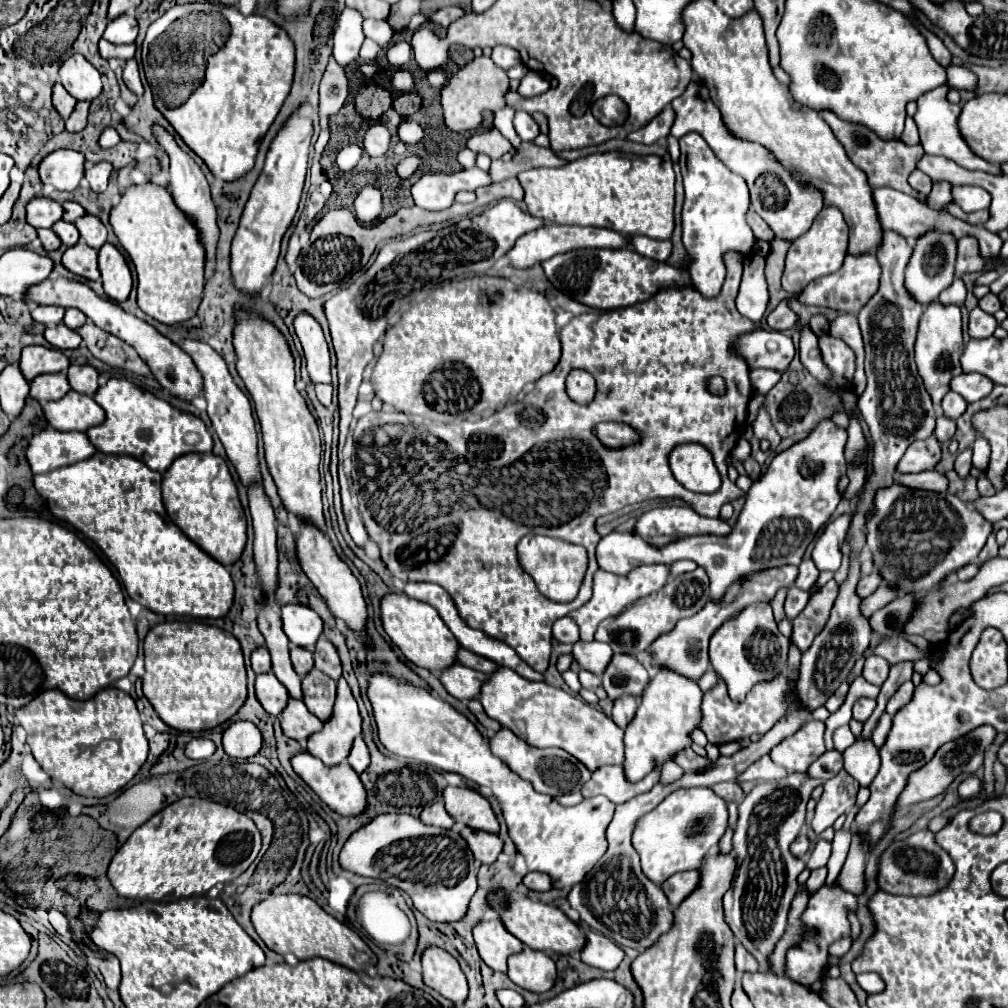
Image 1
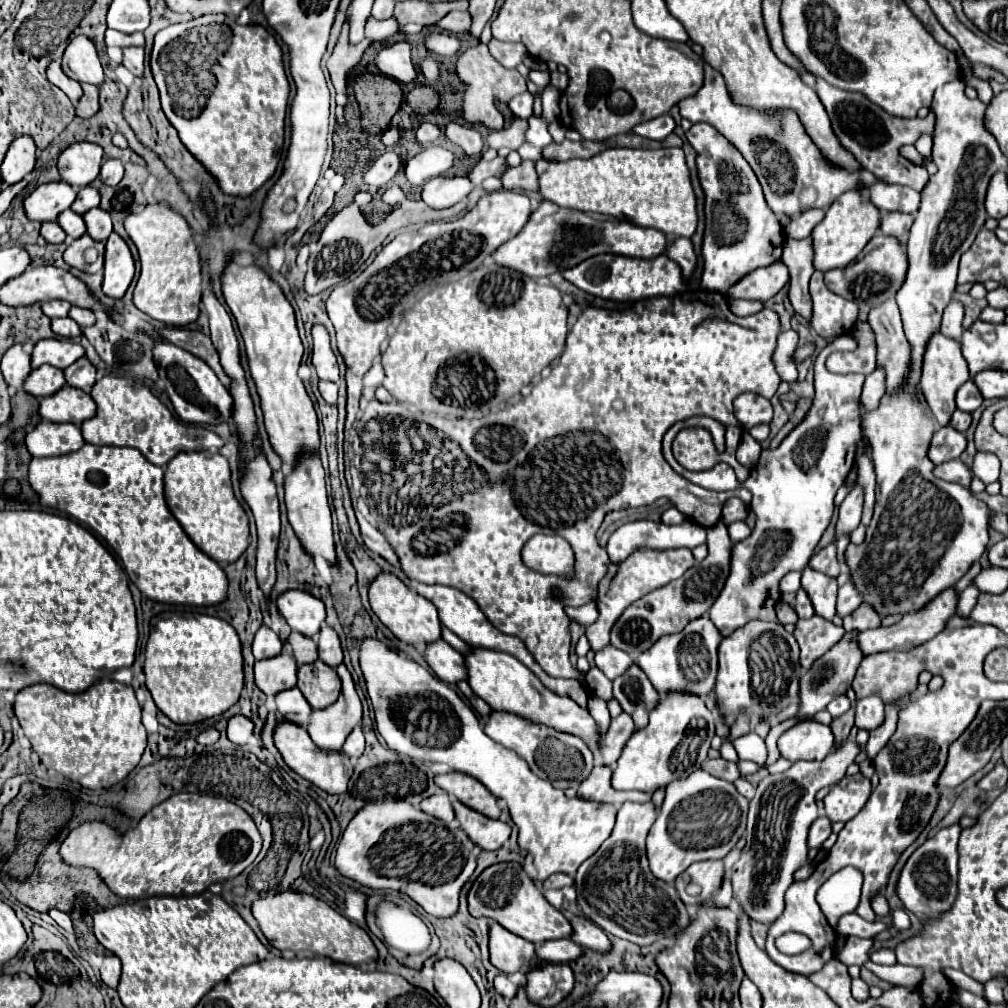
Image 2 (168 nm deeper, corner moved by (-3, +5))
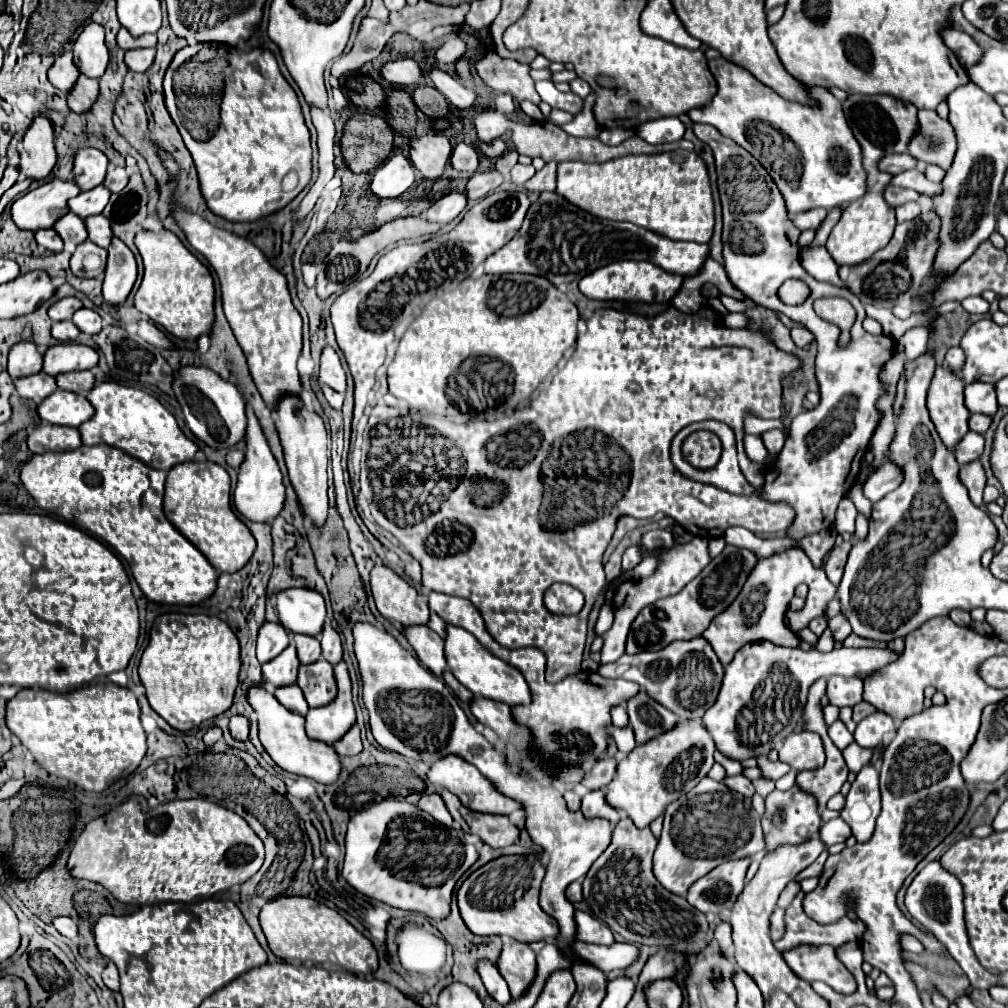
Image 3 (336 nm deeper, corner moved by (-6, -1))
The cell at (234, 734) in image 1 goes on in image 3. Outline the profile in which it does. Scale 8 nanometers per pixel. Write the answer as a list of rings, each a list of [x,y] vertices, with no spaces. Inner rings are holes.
[[[232,716],[230,718],[230,732],[236,740],[248,740],[248,718]]]

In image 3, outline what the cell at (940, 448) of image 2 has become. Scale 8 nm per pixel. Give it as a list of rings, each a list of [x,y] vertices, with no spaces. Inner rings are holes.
[[[968,432],[968,436],[962,438],[962,444],[958,444],[956,448],[956,460],[958,464],[968,464],[980,458],[984,450],[984,436],[978,432]]]

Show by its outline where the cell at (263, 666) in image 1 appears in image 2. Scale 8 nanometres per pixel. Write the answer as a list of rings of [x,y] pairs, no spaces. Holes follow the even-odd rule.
[[[261,626],[257,630],[257,634],[255,634],[255,640],[253,640],[253,656],[255,656],[255,660],[273,658],[277,654],[281,654],[279,636],[269,626]]]

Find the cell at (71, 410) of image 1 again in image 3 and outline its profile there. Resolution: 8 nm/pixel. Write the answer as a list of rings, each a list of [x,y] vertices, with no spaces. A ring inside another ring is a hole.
[[[56,390],[40,402],[38,416],[50,424],[76,428],[92,418],[92,410],[92,404],[84,396],[66,390]]]

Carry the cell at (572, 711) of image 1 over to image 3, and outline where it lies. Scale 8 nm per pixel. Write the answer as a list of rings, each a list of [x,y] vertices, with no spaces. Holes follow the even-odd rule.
[[[446,626],[446,638],[444,638],[444,656],[448,670],[474,694],[474,696],[486,696],[492,700],[502,700],[508,706],[514,704],[530,704],[530,692],[524,676],[518,672],[518,668],[506,664],[504,660],[496,658],[492,652],[488,652],[474,636],[458,626]]]

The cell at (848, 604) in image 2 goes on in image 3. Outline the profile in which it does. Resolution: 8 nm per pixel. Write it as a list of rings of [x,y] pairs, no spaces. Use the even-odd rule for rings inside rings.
[[[842,614],[834,616],[834,618],[828,622],[828,628],[832,630],[834,642],[844,642],[846,636],[852,634],[852,632],[850,632],[850,624],[848,624],[848,620],[846,620]]]

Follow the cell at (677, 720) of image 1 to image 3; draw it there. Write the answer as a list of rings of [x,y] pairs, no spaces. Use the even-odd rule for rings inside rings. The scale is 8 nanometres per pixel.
[[[678,722],[678,728],[636,746],[618,762],[616,776],[608,784],[606,802],[612,808],[626,812],[638,828],[646,828],[664,814],[670,802],[690,792],[694,784],[708,774],[714,764],[714,750],[714,740],[710,740],[710,734],[702,724]]]

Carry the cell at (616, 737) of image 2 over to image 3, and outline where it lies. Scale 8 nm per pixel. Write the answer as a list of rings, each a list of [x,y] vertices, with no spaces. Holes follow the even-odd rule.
[[[604,756],[604,758],[598,760],[598,764],[592,768],[590,778],[588,778],[588,782],[584,782],[584,786],[586,786],[588,790],[606,791],[608,784],[610,784],[612,778],[614,778],[614,772],[616,772],[616,760]]]

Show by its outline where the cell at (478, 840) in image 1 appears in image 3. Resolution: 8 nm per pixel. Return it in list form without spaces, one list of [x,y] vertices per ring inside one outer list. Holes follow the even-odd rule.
[[[440,790],[440,796],[446,802],[446,808],[450,810],[452,818],[460,822],[464,832],[478,834],[482,842],[490,844],[492,848],[504,848],[510,846],[518,840],[518,828],[510,822],[508,816],[498,816],[498,814],[482,814],[482,812],[472,812],[462,806],[462,802],[448,790]]]

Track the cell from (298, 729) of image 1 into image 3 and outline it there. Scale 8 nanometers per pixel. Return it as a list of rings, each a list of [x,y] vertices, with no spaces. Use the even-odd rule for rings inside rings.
[[[290,684],[290,686],[282,686],[282,688],[276,688],[274,690],[274,696],[278,698],[278,702],[282,706],[286,706],[288,710],[304,716],[308,712],[308,704],[304,700],[304,694],[302,690],[296,686],[296,684]]]

